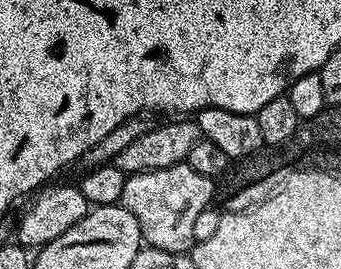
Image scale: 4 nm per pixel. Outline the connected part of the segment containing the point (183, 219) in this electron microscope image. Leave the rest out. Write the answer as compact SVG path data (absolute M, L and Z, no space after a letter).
M184 163L161 171L130 174L125 191L121 191L121 203L137 219L146 244L161 247L161 251L190 253L196 243L193 226L197 224L197 215L209 208L211 196L214 198L216 193L217 185L212 178L197 175L193 167Z

